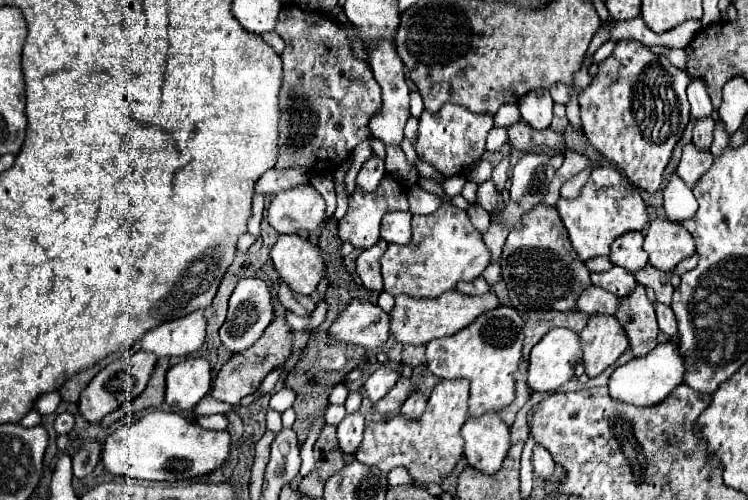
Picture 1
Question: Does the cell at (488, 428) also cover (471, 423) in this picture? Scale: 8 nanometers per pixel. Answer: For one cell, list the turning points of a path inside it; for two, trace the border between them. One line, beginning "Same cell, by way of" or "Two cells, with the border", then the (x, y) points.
Same cell, by way of (479, 429)

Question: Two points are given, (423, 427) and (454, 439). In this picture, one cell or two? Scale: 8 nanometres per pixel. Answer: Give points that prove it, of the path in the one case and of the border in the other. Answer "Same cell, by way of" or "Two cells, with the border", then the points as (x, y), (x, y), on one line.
Same cell, by way of (439, 436)

